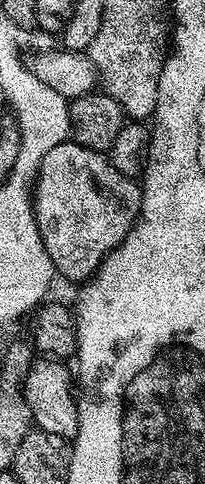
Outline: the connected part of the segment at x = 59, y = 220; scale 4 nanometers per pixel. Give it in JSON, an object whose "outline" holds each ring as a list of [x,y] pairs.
{"outline":[[[73,142],[55,146],[44,156],[38,178],[33,188],[35,220],[39,226],[44,250],[54,263],[54,271],[59,277],[71,280],[75,286],[90,279],[108,253],[132,230],[138,221],[138,211],[142,205],[142,189],[133,176],[125,176],[116,170],[114,161],[105,152],[88,150]]]}

